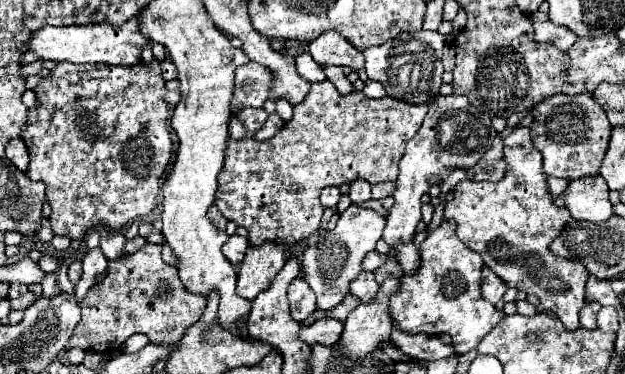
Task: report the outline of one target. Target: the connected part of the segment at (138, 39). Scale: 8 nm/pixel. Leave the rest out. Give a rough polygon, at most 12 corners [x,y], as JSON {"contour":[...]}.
{"contour":[[138,17],[122,27],[42,27],[28,51],[44,61],[140,63]]}

